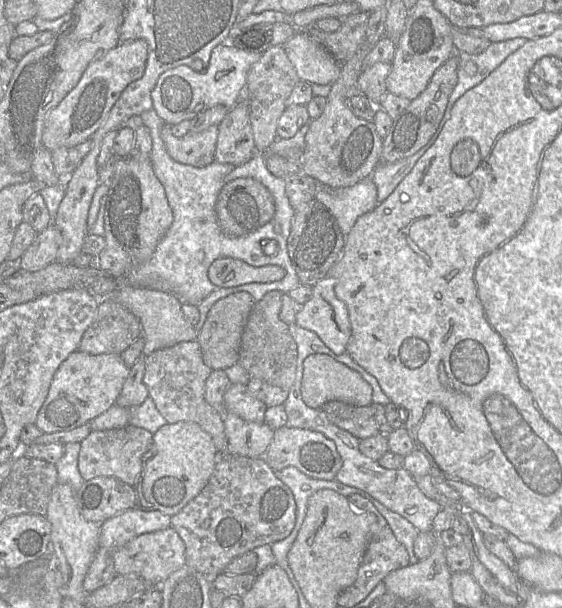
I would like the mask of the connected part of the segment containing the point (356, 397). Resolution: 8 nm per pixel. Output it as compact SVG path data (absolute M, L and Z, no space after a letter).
M324 353L309 355L304 361L301 394L304 403L320 409L326 402L338 400L355 406L372 404L372 387L359 372Z

